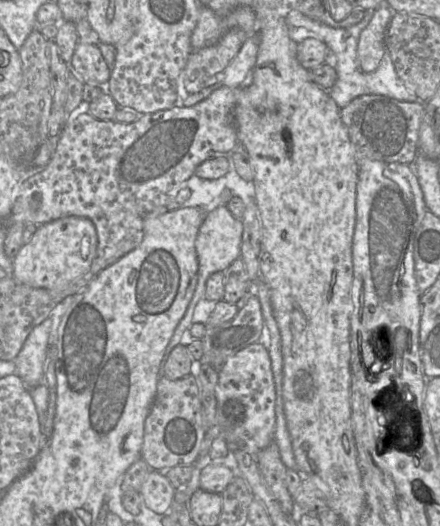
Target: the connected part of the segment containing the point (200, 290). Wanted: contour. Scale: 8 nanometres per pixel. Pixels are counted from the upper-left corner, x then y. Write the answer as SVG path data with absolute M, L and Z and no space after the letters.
M227 204L220 205L210 213L206 214L205 219L200 226L195 246L198 256L198 279L195 292L187 307L186 313L177 325L173 336L171 337L165 355L168 356L172 349L183 343L183 334L190 328L192 324L192 317L194 309L199 300L205 298L206 281L216 272L223 272L235 260L241 258L241 245L242 245L243 223L241 219L237 219L229 211Z

